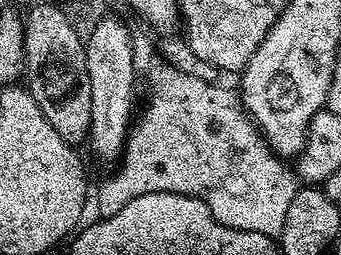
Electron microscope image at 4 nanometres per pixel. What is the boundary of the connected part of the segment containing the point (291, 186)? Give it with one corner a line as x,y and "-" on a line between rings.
148,33
145,34
133,34
133,69
149,81
149,99
125,143
125,152
119,162
121,168
113,179
103,183
97,190
96,215
101,218
115,216
139,196
159,192
186,194
203,200
219,224
247,232
280,235
287,220
287,208
291,208
291,200
295,200
299,189
295,174
293,179
292,172
285,167
288,165
269,147
264,134
257,129
257,123
242,106
240,93
236,89
228,90
217,82
208,82
197,74
188,74
164,62
153,51
154,39

